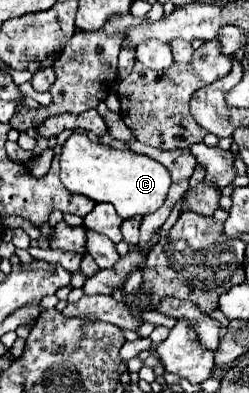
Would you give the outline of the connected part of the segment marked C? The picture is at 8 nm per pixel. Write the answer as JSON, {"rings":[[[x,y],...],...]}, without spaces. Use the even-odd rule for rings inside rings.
{"rings":[[[73,133],[61,153],[61,181],[71,193],[81,193],[95,203],[111,203],[123,219],[135,215],[155,213],[171,185],[169,171],[147,155],[133,153],[131,149],[113,149],[109,145],[93,143],[85,133]]]}

